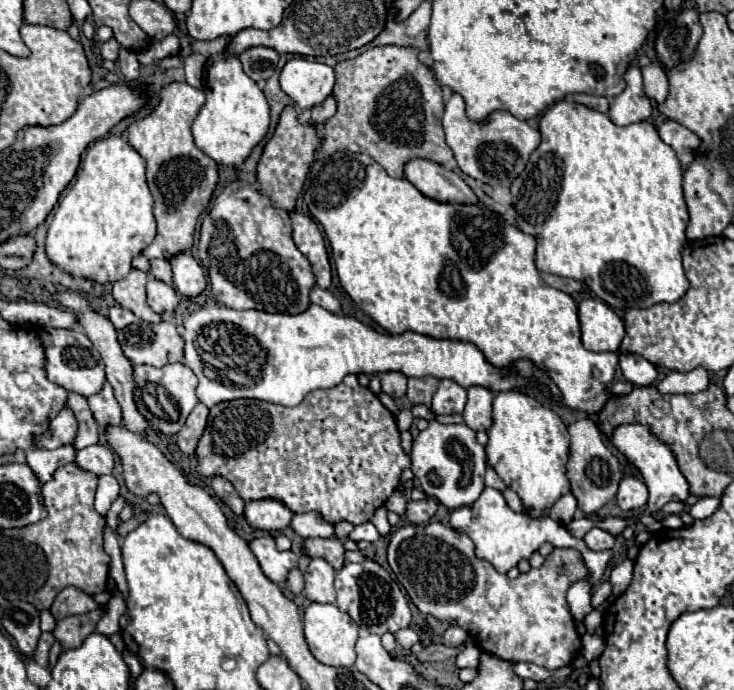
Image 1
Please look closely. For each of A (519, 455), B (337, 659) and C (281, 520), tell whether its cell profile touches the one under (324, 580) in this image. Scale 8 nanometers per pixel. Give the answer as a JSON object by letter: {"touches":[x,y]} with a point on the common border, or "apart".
{"A":"apart","B":{"touches":[323,603]},"C":"apart"}

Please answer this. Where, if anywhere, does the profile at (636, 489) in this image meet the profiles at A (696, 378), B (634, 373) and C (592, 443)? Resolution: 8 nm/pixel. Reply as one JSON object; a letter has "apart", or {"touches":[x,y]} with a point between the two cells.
{"A":"apart","B":"apart","C":{"touches":[618,487]}}

